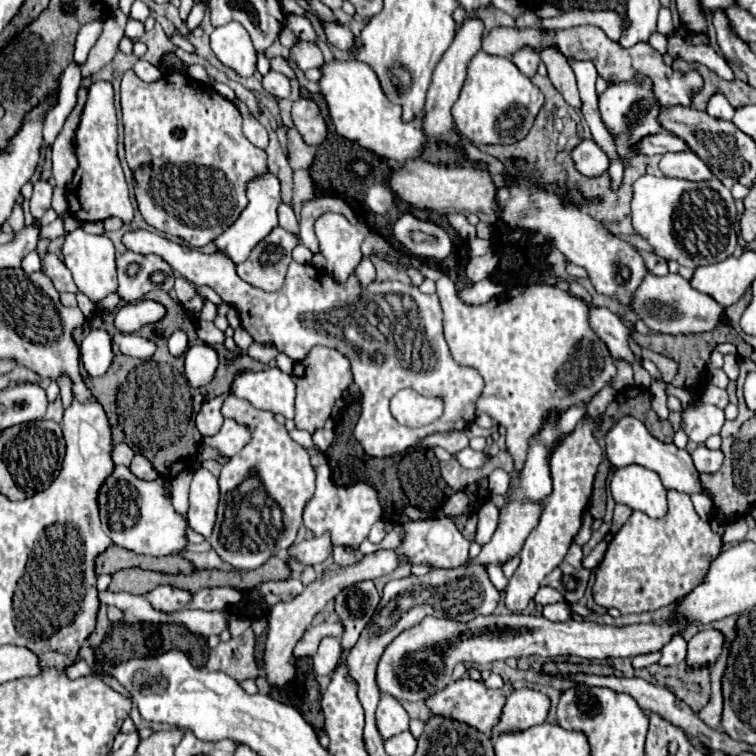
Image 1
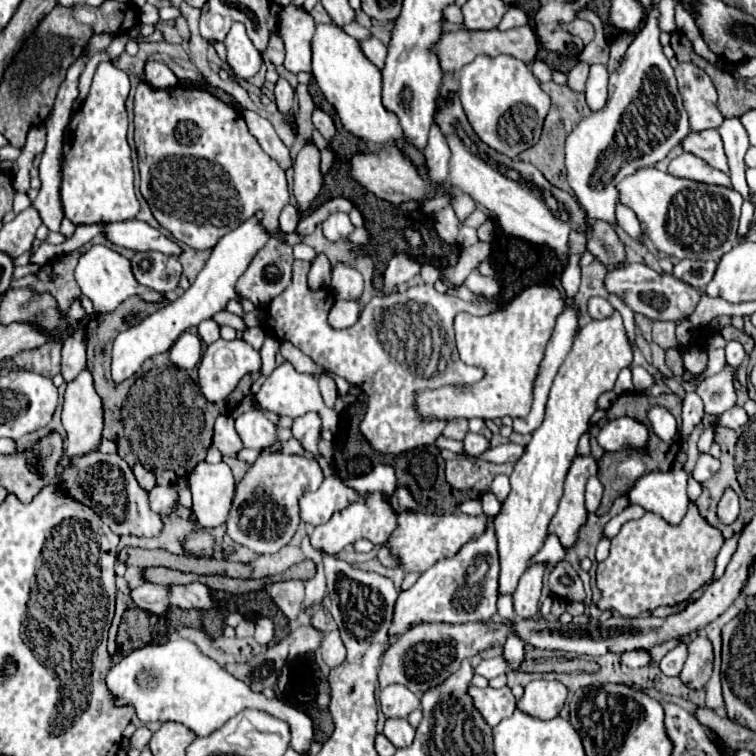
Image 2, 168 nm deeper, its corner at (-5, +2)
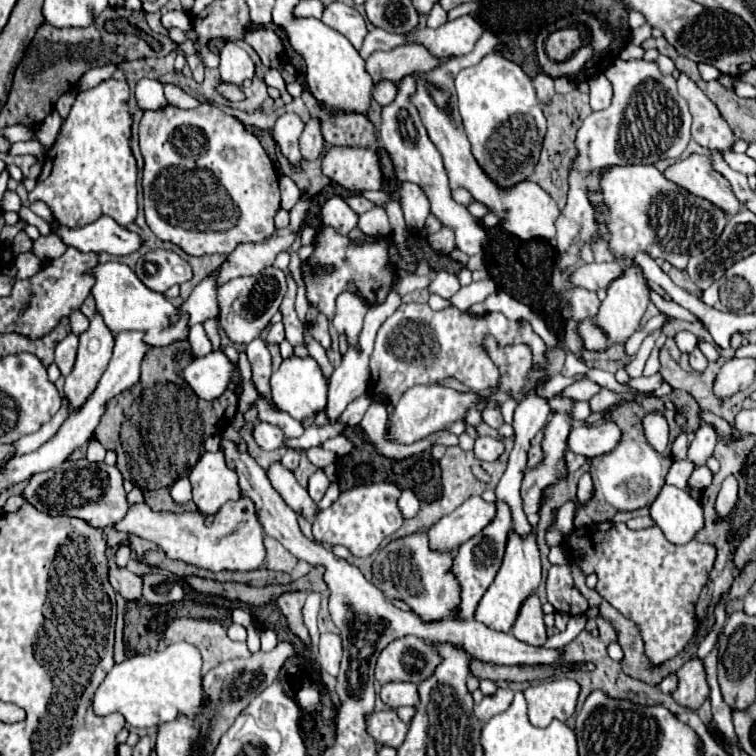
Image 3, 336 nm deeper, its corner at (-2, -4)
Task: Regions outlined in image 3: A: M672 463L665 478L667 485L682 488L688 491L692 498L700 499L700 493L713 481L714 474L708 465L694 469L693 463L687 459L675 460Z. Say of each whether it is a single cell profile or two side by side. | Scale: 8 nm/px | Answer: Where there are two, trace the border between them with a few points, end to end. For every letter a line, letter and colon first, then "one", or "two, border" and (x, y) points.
A: two, border (693, 468), (688, 477), (687, 484), (700, 492)

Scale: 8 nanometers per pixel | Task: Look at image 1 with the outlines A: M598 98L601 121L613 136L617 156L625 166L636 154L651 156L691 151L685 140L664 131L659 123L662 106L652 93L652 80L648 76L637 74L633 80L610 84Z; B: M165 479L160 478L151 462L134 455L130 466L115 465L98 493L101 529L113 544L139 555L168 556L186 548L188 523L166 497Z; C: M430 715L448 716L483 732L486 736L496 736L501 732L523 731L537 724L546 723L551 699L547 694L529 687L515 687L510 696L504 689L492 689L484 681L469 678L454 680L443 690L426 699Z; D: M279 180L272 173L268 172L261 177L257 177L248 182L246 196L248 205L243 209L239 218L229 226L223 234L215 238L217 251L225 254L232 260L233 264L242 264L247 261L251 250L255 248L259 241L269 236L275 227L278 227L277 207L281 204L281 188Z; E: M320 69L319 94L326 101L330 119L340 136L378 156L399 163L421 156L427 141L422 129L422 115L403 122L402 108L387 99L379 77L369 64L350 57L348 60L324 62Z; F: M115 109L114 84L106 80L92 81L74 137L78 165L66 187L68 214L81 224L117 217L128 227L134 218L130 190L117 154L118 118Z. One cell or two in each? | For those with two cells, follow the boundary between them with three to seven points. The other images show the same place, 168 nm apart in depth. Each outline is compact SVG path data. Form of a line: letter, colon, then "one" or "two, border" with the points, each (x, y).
A: two, border (663, 131), (647, 135), (635, 147), (637, 153)
B: two, border (128, 466), (141, 479), (151, 480), (159, 478)
C: two, border (507, 696), (499, 716), (499, 721), (492, 728), (492, 735)
D: one
E: one
F: one

